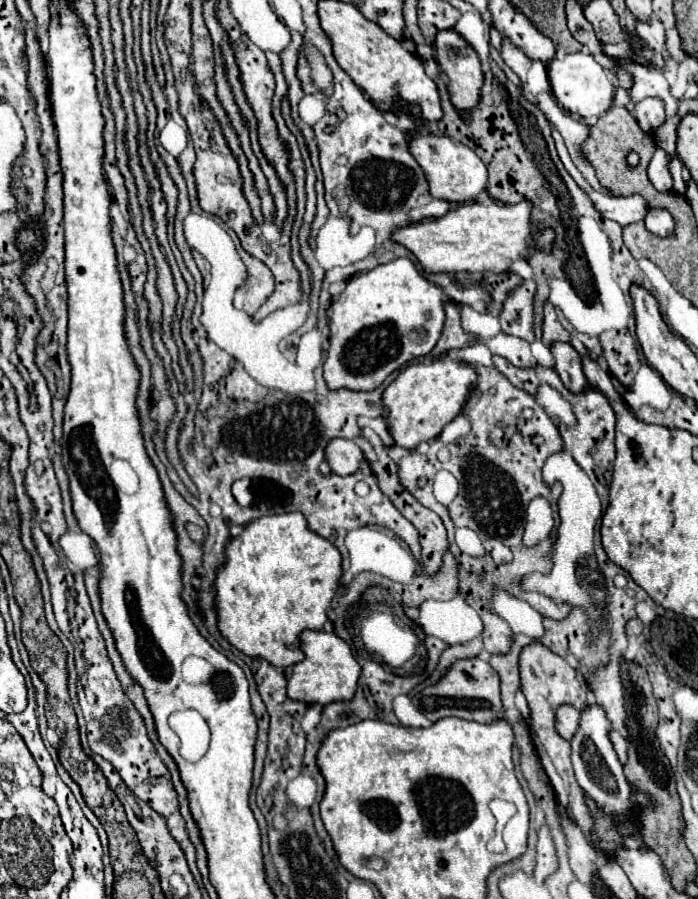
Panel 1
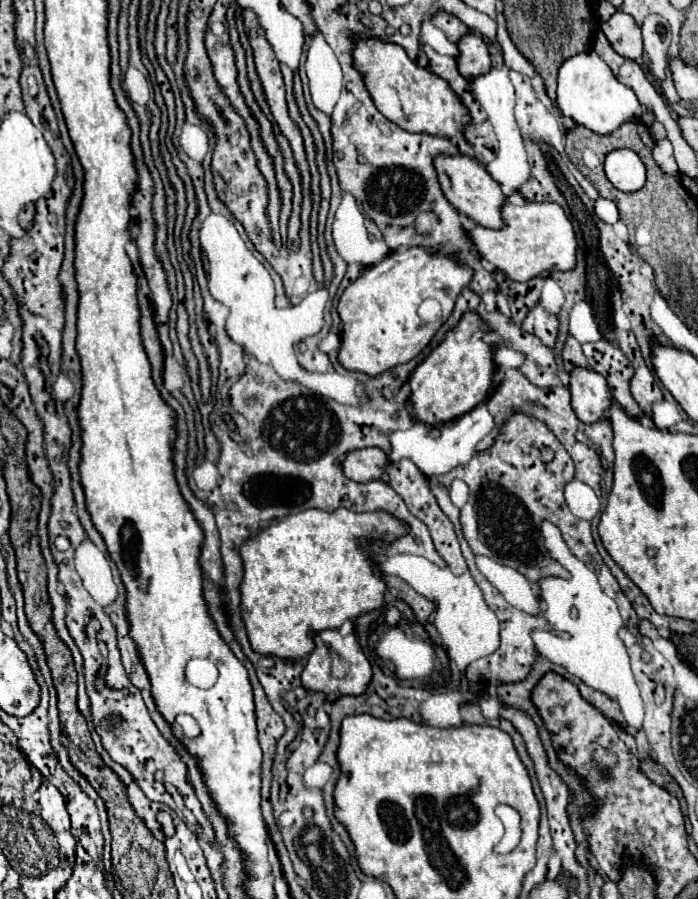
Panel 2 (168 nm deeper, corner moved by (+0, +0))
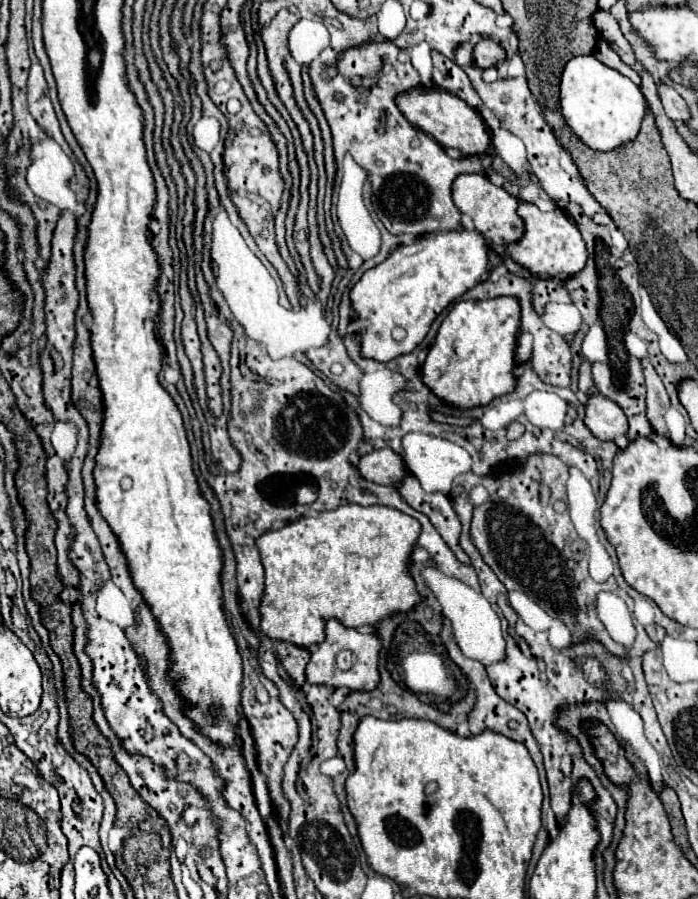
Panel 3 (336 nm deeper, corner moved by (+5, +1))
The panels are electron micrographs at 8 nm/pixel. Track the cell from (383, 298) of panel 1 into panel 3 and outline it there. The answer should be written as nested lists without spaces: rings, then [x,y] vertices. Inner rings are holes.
[[[437,232],[431,238],[423,238],[407,246],[397,246],[381,264],[369,268],[349,292],[353,312],[359,320],[367,322],[367,326],[359,330],[361,356],[377,362],[391,362],[403,354],[413,352],[427,336],[431,322],[441,314],[441,310],[447,308],[455,298],[463,296],[469,288],[473,288],[477,284],[477,278],[487,272],[487,250],[489,246],[479,232]],[[395,328],[403,328],[403,338],[393,338]]]

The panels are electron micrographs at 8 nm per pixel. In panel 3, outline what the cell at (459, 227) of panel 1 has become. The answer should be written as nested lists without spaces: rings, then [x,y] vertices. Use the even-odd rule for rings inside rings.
[[[519,202],[517,214],[523,218],[525,230],[519,240],[509,242],[505,246],[505,256],[509,256],[513,262],[521,264],[535,276],[541,276],[541,274],[549,274],[551,278],[563,276],[563,274],[573,276],[585,268],[585,262],[587,262],[585,240],[577,230],[577,226],[559,208],[551,212],[541,212],[535,204]]]

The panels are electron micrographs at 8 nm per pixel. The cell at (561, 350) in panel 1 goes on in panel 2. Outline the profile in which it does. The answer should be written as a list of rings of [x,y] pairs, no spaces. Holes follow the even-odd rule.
[[[576,367],[570,373],[570,393],[572,407],[578,419],[586,425],[606,419],[608,409],[614,405],[614,397],[606,379],[592,369]]]

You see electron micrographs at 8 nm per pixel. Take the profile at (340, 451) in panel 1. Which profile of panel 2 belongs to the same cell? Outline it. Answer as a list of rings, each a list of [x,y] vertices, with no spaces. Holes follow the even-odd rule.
[[[366,447],[350,451],[346,461],[342,463],[344,475],[352,481],[364,483],[380,479],[388,467],[388,455],[378,447]]]

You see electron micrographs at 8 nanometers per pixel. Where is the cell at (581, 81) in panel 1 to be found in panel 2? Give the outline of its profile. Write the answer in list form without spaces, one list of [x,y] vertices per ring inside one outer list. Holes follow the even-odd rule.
[[[596,51],[578,53],[564,61],[558,73],[558,107],[566,117],[574,123],[598,133],[608,135],[614,133],[620,125],[634,121],[642,115],[640,101],[636,93],[620,83],[612,69],[604,63],[604,59]]]

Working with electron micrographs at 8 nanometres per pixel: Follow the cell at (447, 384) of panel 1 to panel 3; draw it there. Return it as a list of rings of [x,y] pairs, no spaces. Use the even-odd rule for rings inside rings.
[[[495,298],[495,300],[461,300],[457,302],[447,318],[443,320],[435,344],[431,346],[423,366],[421,380],[423,384],[445,404],[457,410],[469,410],[477,406],[487,406],[491,400],[511,394],[515,390],[515,348],[517,348],[517,330],[519,330],[519,302],[515,298]]]

